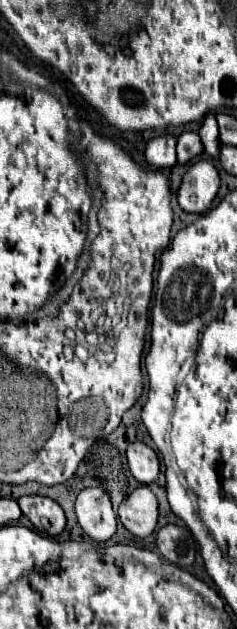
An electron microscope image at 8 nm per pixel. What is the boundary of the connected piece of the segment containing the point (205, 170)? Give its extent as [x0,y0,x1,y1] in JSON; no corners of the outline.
[178,160,220,212]

